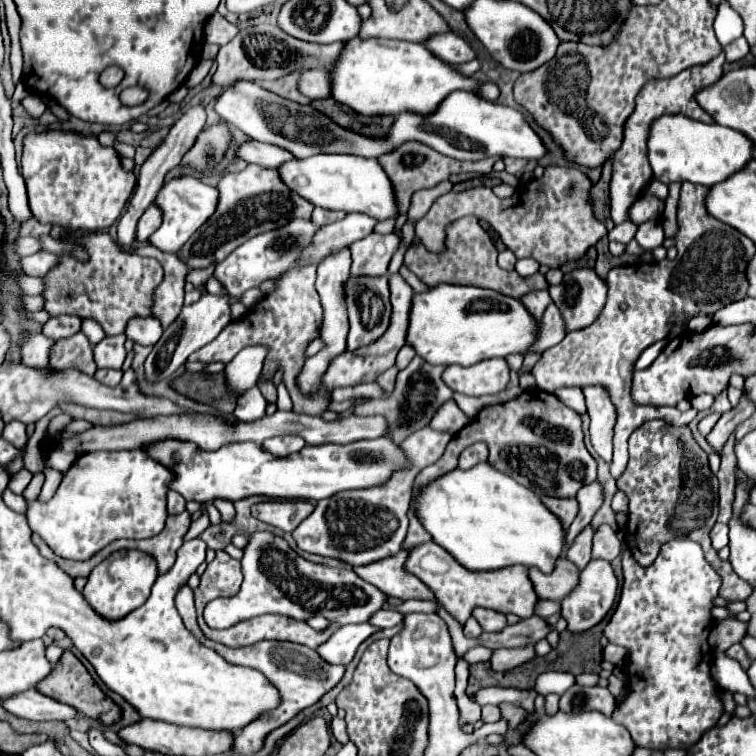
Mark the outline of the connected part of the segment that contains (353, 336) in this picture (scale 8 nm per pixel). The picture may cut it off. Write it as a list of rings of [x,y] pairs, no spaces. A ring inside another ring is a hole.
[[[360,276],[360,278],[350,278],[348,286],[348,318],[350,318],[350,332],[348,332],[348,352],[358,350],[360,346],[368,346],[380,338],[388,326],[390,326],[390,316],[392,316],[392,306],[388,300],[388,278],[370,278],[370,276]]]

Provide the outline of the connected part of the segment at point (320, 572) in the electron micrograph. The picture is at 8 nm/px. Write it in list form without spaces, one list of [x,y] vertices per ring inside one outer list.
[[[260,530],[248,536],[242,556],[244,582],[236,596],[216,598],[206,604],[204,620],[210,628],[230,628],[240,620],[272,612],[294,620],[308,620],[310,616],[324,616],[338,624],[366,622],[388,604],[388,596],[364,582],[350,568],[332,568],[314,564],[298,556],[282,536]]]

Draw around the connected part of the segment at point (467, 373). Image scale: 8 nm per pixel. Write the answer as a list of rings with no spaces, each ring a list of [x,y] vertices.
[[[504,358],[482,360],[470,368],[448,366],[444,372],[444,382],[460,394],[466,396],[486,396],[502,392],[510,382],[510,366]]]

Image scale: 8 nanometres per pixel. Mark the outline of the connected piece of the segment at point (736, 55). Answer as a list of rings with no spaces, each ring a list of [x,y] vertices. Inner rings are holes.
[[[738,38],[732,44],[728,44],[724,48],[724,52],[726,52],[726,60],[728,62],[736,62],[736,60],[742,60],[750,52],[750,48],[748,48],[748,42],[744,38]]]

